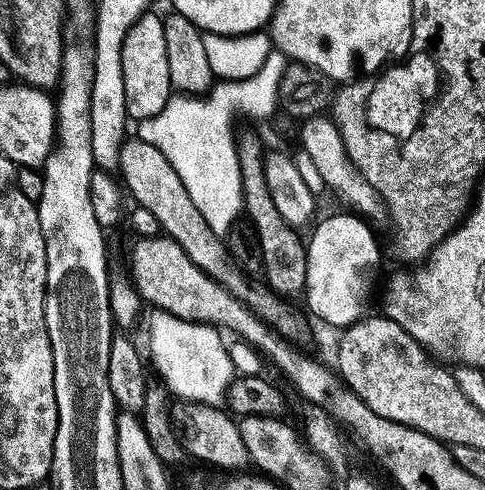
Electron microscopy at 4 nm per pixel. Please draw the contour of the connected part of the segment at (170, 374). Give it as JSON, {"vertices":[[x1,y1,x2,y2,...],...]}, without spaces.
{"vertices":[[156,311,153,316,152,363,164,378,161,379,163,384,185,404,219,408,227,400,228,391,238,378,229,344,224,343,225,336,207,323,191,323,165,311]]}

